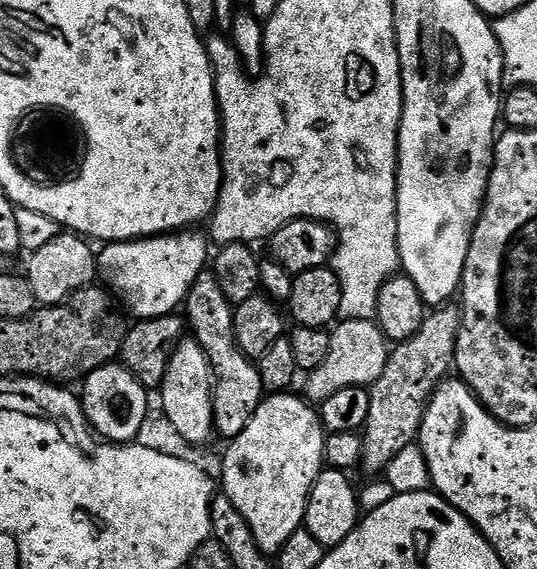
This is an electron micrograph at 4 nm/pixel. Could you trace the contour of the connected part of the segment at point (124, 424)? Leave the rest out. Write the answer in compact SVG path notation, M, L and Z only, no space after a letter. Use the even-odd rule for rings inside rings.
M112 363L93 371L81 382L81 404L87 422L102 440L112 443L131 443L147 421L149 391L122 363Z

